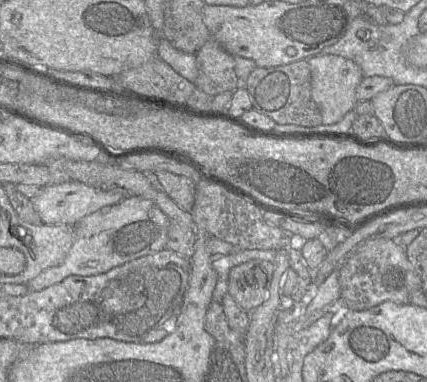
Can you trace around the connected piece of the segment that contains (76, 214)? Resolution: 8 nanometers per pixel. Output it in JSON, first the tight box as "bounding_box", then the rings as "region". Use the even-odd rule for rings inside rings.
{"bounding_box":[32,180,123,226],"region":[[[69,180],[44,187],[32,203],[44,224],[74,226],[83,217],[113,206],[123,198],[119,192]]]}

